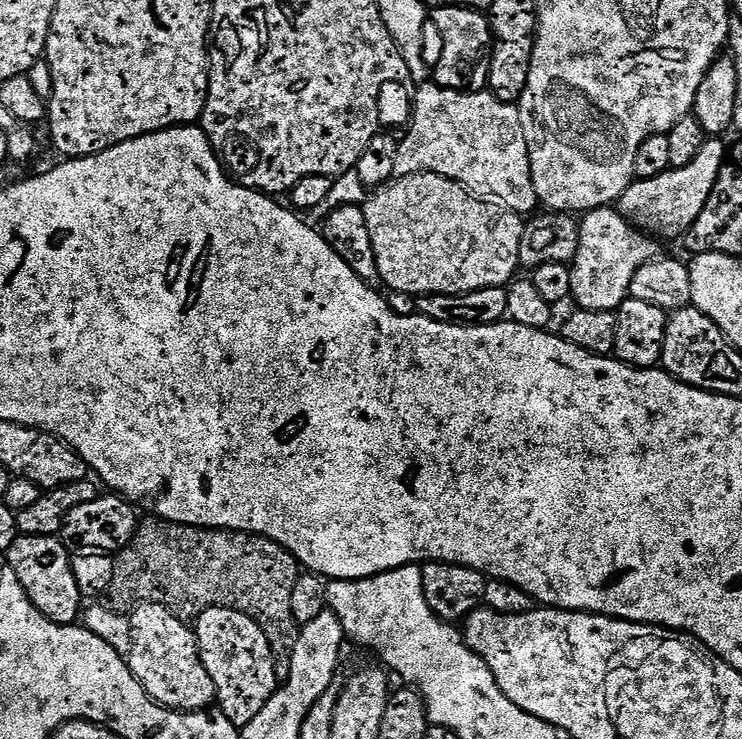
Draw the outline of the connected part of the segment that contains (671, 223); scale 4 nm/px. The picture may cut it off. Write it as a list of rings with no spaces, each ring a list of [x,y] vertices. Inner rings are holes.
[[[720,138],[705,139],[704,149],[693,164],[687,164],[681,168],[672,168],[669,171],[658,174],[654,178],[633,180],[630,187],[621,194],[618,201],[618,210],[624,215],[624,219],[632,227],[639,228],[641,232],[653,238],[665,236],[666,239],[672,240],[675,236],[677,238],[683,237],[688,229],[692,227],[692,223],[698,218],[698,214],[702,214],[702,210],[718,182],[718,174],[722,170],[724,163],[726,163],[726,144],[724,148],[724,142]]]

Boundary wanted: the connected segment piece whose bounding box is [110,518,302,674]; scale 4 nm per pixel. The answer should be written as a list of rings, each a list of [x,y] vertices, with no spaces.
[[[159,518],[151,519],[141,519],[139,521],[134,539],[115,557],[114,578],[112,579],[110,589],[110,597],[112,596],[112,600],[110,599],[111,607],[120,610],[125,607],[123,604],[132,604],[131,606],[157,604],[166,610],[170,610],[179,620],[185,622],[196,621],[201,614],[211,608],[238,610],[242,614],[246,614],[250,619],[258,622],[258,626],[264,631],[272,647],[272,654],[276,658],[277,673],[286,674],[290,670],[290,658],[294,654],[296,639],[300,636],[300,628],[294,618],[294,610],[290,610],[290,597],[294,595],[294,582],[298,582],[298,578],[302,574],[302,565],[292,557],[292,553],[287,552],[278,542],[274,542],[265,536],[255,536],[253,532],[230,532],[222,528],[196,528],[192,524],[179,524],[178,522],[170,522],[169,520],[161,520]]]

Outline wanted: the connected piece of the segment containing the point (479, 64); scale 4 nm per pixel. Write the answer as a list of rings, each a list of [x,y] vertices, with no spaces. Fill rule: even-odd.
[[[433,8],[430,20],[440,35],[440,57],[434,60],[434,82],[459,92],[483,92],[488,86],[492,61],[492,22],[475,8]]]

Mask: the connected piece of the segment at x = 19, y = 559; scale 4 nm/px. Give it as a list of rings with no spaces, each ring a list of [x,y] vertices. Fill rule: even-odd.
[[[21,535],[14,546],[10,546],[6,559],[18,582],[22,582],[22,590],[26,590],[30,602],[41,614],[56,624],[76,624],[81,619],[82,597],[74,578],[72,556],[63,539],[55,536]]]

